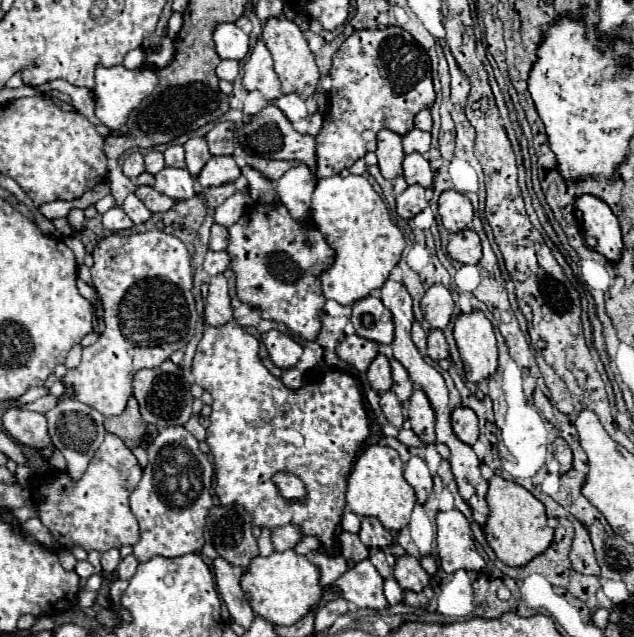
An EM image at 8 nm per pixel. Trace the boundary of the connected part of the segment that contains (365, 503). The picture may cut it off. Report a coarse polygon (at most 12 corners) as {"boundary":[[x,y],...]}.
{"boundary":[[367,446],[347,506],[387,530],[411,518],[415,492],[389,446]]}

